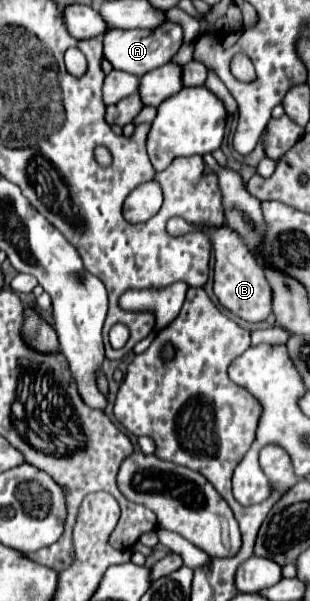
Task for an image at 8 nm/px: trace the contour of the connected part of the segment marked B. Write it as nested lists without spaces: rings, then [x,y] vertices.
[[[221,225],[221,227],[207,227],[205,235],[209,237],[215,253],[215,267],[213,267],[213,277],[215,277],[215,295],[223,307],[227,307],[233,315],[245,319],[245,321],[263,321],[271,315],[271,287],[255,261],[255,257],[247,251],[245,243],[241,237]]]

